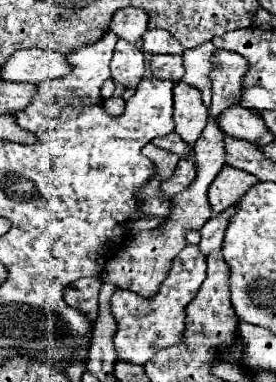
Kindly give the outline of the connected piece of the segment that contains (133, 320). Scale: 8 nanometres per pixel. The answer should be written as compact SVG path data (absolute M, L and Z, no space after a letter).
M188 244L174 258L172 270L168 272L168 278L164 280L164 284L160 286L160 292L154 298L144 300L134 292L116 290L112 298L112 314L118 322L118 330L114 334L114 346L118 352L118 358L132 364L144 364L158 350L180 344L184 336L186 306L198 294L204 278L206 278L206 256L202 254L202 250L198 250L198 246Z

